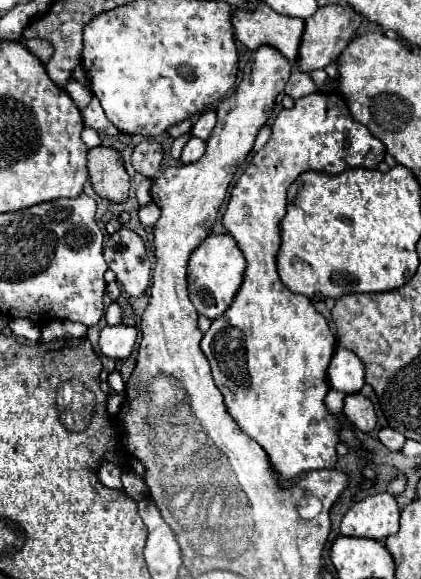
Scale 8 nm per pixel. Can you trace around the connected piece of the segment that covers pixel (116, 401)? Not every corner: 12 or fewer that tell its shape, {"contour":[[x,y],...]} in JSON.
{"contour":[[108,394],[106,412],[114,418],[126,400],[126,394]]}

